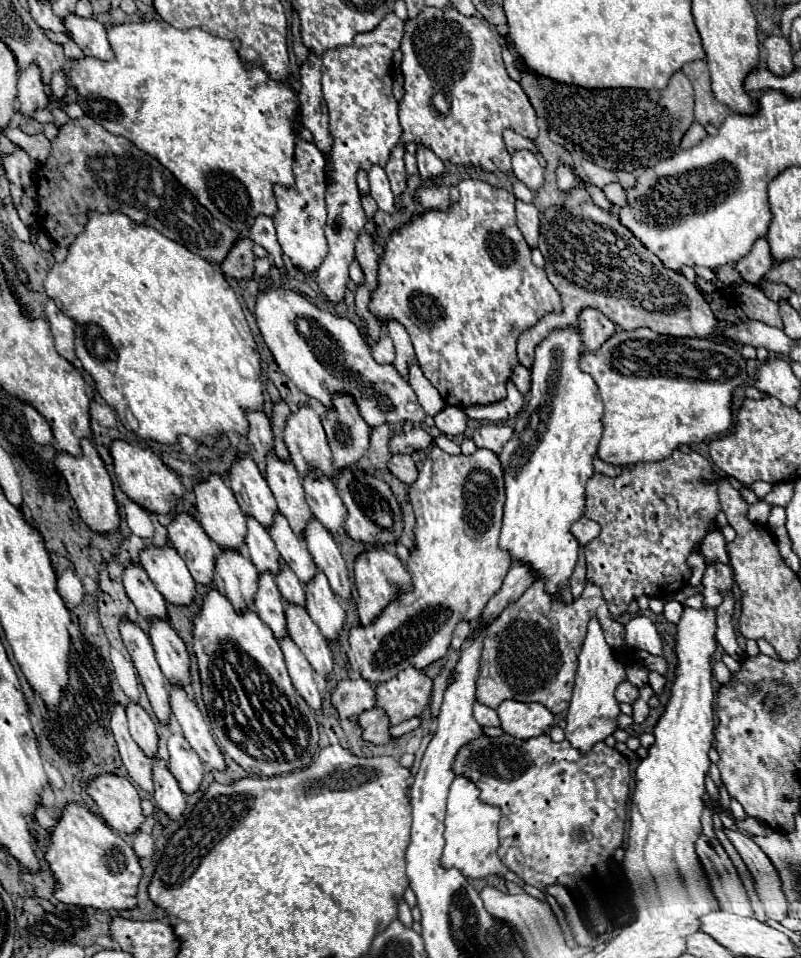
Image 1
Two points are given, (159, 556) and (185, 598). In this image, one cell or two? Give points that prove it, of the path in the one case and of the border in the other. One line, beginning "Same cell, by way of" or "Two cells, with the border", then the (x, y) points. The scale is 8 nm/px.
Same cell, by way of (175, 589)

